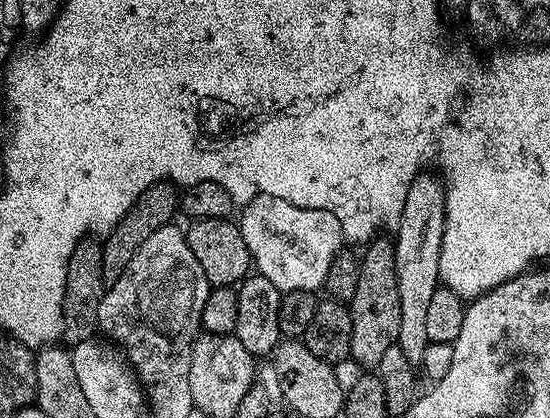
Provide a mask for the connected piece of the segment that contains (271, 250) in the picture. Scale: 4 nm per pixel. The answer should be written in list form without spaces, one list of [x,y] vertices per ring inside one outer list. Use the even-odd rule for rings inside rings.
[[[258,195],[245,204],[241,211],[242,236],[257,274],[268,277],[268,281],[272,281],[272,285],[276,285],[283,293],[314,293],[317,287],[319,290],[325,284],[332,261],[344,247],[340,221],[336,221],[332,213],[297,207],[271,195]]]

